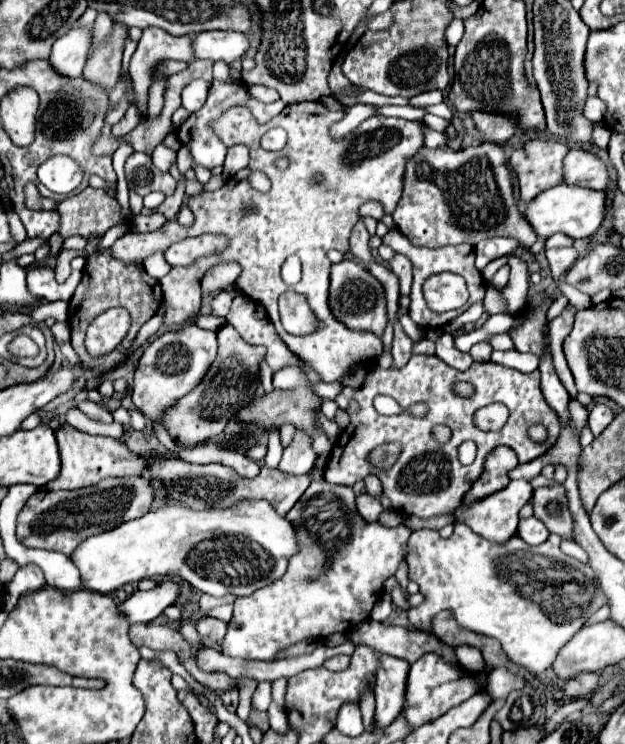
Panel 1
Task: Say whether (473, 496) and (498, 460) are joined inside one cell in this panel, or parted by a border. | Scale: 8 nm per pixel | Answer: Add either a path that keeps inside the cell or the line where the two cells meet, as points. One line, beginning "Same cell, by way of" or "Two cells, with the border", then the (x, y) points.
Same cell, by way of (489, 488)

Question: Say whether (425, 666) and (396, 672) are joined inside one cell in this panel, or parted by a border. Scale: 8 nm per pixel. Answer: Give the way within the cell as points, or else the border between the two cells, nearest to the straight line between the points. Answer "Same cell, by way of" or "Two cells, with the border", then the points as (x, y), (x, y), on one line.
Two cells, with the border (401, 715), (401, 710), (403, 709), (403, 704), (405, 703), (405, 686), (407, 683), (407, 674), (409, 673), (410, 663)

